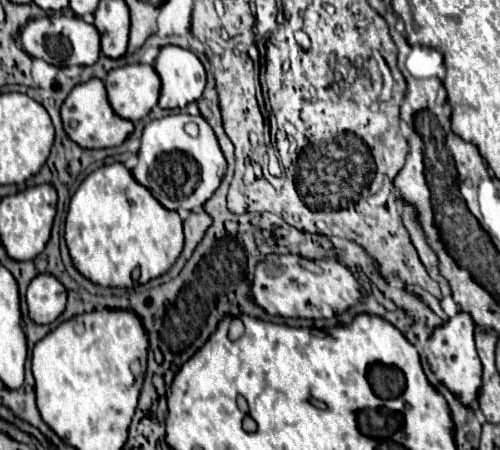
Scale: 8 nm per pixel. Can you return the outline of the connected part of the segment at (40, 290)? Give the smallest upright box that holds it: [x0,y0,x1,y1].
[26,275,66,323]

